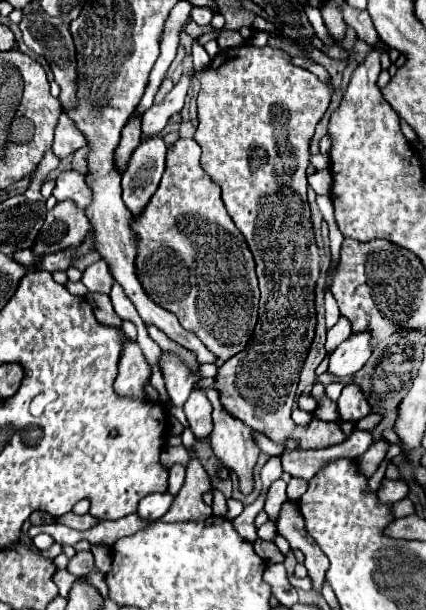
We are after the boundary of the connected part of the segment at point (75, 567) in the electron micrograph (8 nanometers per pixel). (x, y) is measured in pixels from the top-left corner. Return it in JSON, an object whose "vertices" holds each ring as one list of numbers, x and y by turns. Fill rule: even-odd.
{"vertices":[[80,551,76,553,72,559,70,559,70,565,68,565,68,571,82,577,82,575,88,575,90,571,94,569,94,557,90,551]]}

